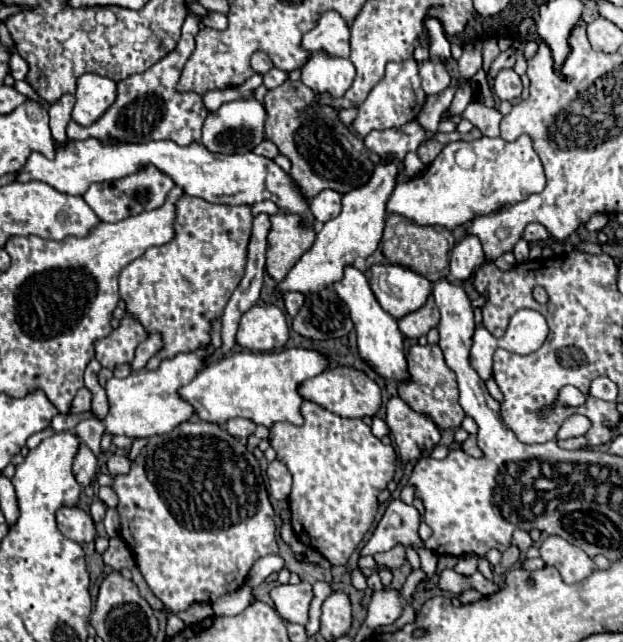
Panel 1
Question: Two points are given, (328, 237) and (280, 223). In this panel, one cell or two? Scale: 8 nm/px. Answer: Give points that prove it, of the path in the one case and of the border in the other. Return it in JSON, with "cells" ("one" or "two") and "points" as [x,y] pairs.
{"cells":"two","points":[[278,283],[299,262],[301,256],[311,249],[316,238],[317,229]]}

